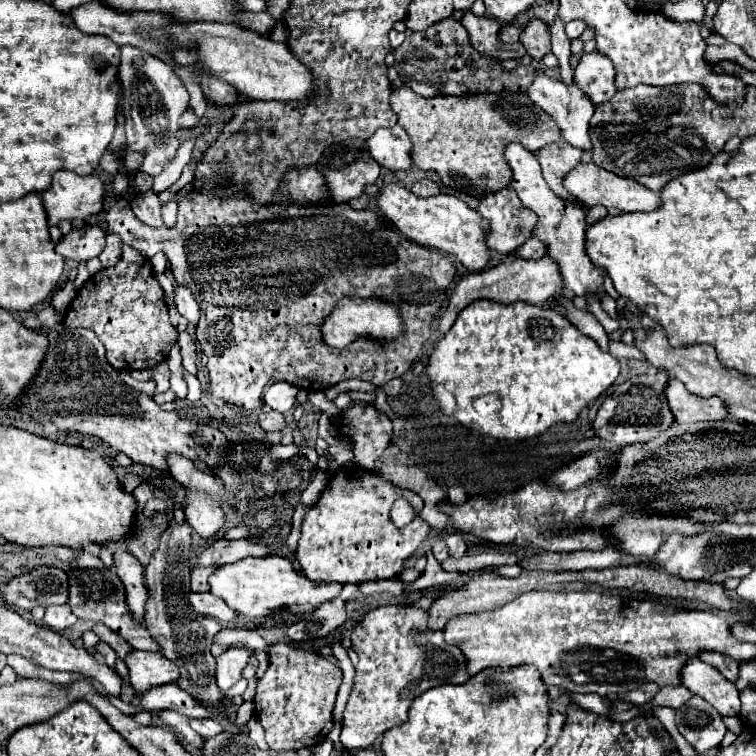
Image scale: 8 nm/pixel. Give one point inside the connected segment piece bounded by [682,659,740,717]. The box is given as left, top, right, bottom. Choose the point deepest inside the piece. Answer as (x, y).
(702, 679)

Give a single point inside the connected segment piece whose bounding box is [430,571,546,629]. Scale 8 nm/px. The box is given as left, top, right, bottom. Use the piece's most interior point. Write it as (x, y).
(486, 592)

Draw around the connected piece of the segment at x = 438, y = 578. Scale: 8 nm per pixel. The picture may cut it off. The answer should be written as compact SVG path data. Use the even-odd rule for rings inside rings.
M431 551L426 552L425 555L427 564L423 574L413 582L408 583L406 590L429 589L435 586L446 586L455 583L459 573L444 571Z

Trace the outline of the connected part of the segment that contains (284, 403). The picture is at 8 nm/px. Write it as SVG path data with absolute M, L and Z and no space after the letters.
M284 381L272 383L264 393L264 403L280 413L286 413L288 409L294 407L296 393L298 393L298 387L290 385L290 383L284 383Z

